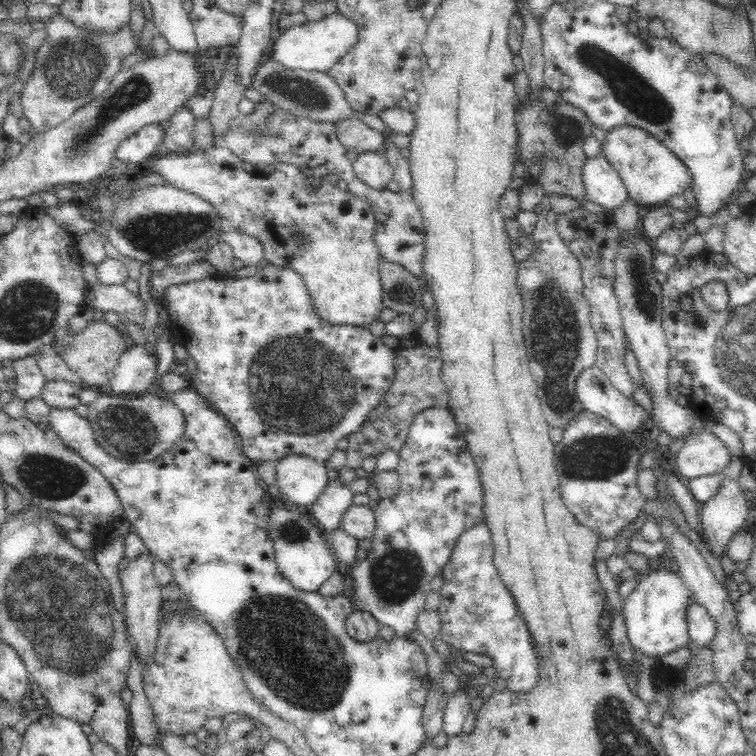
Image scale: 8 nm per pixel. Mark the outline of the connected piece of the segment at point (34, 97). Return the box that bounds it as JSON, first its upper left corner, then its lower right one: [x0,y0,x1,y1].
[20,13,139,133]

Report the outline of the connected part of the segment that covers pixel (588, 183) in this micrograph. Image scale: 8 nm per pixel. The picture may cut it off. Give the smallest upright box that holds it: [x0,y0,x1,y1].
[581,154,629,209]

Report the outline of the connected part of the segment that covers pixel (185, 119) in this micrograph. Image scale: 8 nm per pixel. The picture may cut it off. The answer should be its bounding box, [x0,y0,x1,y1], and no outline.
[156,106,197,154]

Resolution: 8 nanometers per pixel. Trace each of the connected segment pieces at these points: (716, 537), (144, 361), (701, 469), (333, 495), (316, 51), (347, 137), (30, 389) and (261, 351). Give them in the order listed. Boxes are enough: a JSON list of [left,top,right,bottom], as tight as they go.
[[699,478,749,558],[110,344,158,394],[670,428,730,478],[311,478,355,532],[267,12,358,71],[334,117,384,153],[12,355,47,401],[163,264,397,464]]

